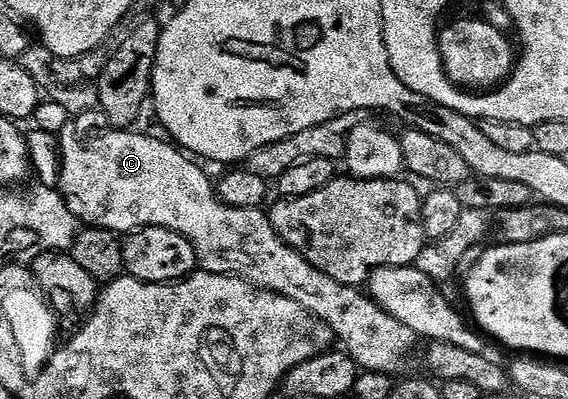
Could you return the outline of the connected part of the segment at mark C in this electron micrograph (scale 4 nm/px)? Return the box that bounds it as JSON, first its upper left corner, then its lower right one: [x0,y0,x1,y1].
[59,128,419,376]

